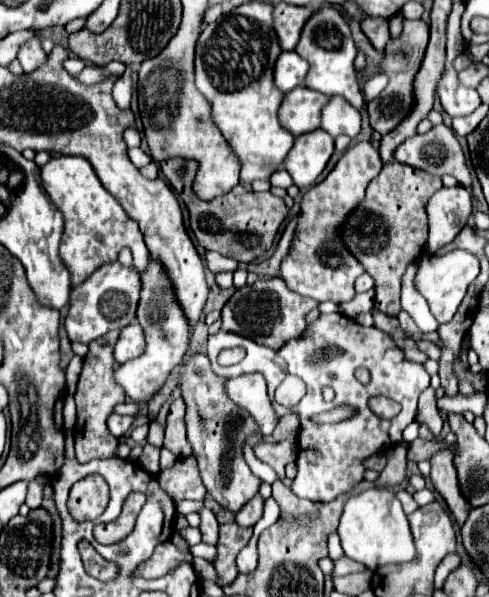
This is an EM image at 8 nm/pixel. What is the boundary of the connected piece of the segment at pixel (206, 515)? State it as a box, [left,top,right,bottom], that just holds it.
[199,507,219,545]

